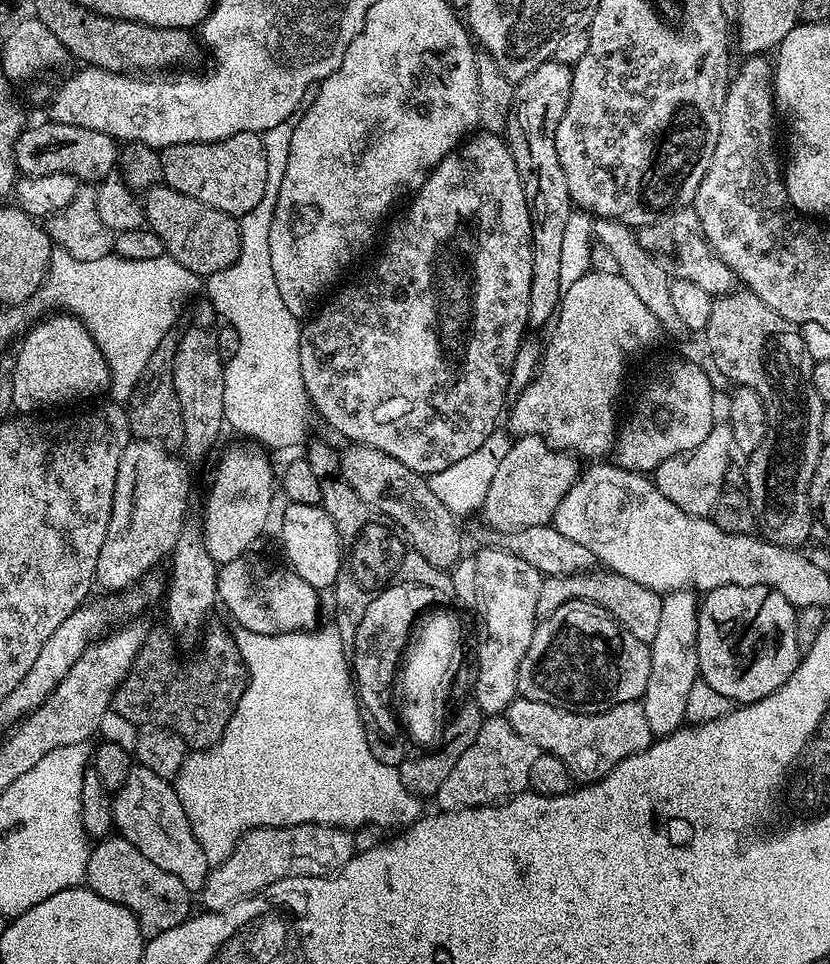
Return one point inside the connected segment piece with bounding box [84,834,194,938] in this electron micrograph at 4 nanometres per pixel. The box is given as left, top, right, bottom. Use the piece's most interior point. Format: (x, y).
(116, 870)

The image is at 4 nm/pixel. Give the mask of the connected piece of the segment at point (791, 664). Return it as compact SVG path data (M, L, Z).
M722 586L703 597L698 616L700 676L737 705L774 694L794 674L802 655L794 639L797 609L766 586Z

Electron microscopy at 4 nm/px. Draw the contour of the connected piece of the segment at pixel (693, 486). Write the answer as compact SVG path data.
M726 422L713 423L710 434L706 434L703 442L698 442L694 450L678 454L674 458L666 458L656 468L654 483L656 489L670 498L674 506L678 506L686 514L708 516L712 507L718 502L718 494L722 490L722 482L726 470L733 463L732 431Z

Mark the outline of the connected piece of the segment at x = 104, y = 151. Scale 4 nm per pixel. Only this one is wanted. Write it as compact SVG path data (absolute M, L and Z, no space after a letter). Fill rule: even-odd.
M47 123L25 127L16 139L16 166L23 175L70 174L81 182L99 182L117 171L118 142L114 137L82 126Z

